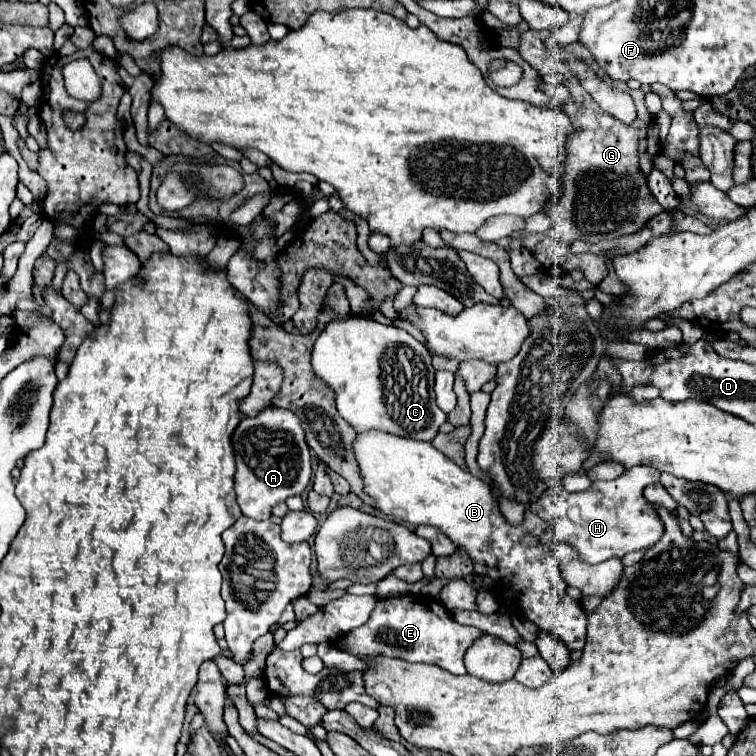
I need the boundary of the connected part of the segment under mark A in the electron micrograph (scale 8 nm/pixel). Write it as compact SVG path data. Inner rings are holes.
M266 408L256 418L244 418L234 432L236 454L236 484L238 504L242 514L266 520L272 506L284 502L290 496L302 494L310 480L310 448L304 440L304 428L300 420L282 408Z

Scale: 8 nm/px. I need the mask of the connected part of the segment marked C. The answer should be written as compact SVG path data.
M348 316L344 320L334 320L326 326L326 330L318 336L314 344L312 370L336 392L336 404L340 416L352 428L356 428L358 434L380 430L394 436L432 442L440 426L448 418L448 414L436 406L434 366L428 350L402 328L384 326L372 318L362 316Z

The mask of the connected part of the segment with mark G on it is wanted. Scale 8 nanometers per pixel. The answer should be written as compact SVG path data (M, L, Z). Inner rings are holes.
M574 76L566 86L572 100L562 108L572 118L576 130L566 144L564 196L556 204L550 202L546 208L550 230L544 234L522 232L522 246L530 250L544 268L562 264L574 240L600 242L606 238L636 234L644 228L646 220L650 220L650 190L646 176L638 166L638 140L646 136L646 126L650 124L648 110L640 104L638 118L632 126L626 126L612 114L604 112Z

